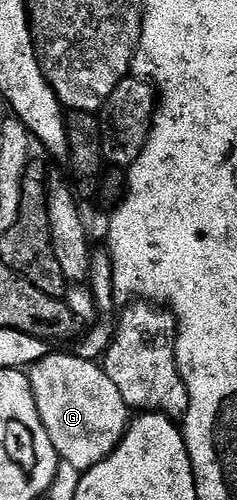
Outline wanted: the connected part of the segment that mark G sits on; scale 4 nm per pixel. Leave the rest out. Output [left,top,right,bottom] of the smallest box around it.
[30,351,130,471]

